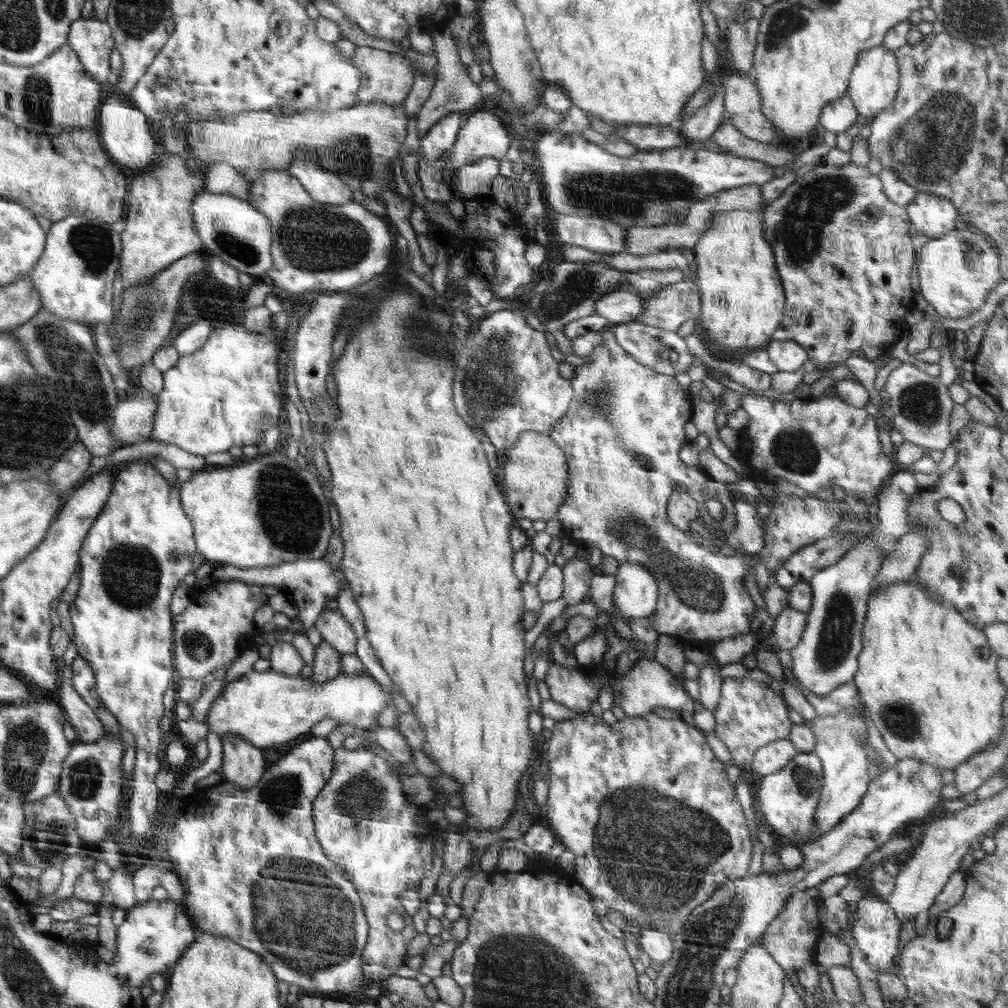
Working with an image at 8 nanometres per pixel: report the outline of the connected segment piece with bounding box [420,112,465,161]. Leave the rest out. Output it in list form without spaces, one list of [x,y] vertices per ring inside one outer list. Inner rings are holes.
[[[459,112],[447,114],[420,139],[421,155],[436,161],[447,152],[452,152],[465,115]]]

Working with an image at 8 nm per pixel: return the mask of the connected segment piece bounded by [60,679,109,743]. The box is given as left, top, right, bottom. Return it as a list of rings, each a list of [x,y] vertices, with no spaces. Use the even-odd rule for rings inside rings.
[[[70,679],[61,683],[60,703],[74,727],[76,742],[93,743],[109,733],[109,730],[103,729],[103,724],[93,709],[86,705],[80,693],[76,692],[74,682]]]

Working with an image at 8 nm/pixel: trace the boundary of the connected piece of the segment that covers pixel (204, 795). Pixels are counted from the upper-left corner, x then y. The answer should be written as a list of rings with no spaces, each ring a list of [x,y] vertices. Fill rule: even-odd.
[[[327,737],[310,738],[304,744],[298,744],[294,750],[284,754],[274,766],[272,766],[272,778],[270,778],[270,766],[264,769],[255,788],[240,791],[232,783],[226,781],[213,782],[213,784],[200,784],[198,790],[186,795],[184,811],[178,815],[175,825],[167,838],[168,853],[172,860],[173,872],[177,874],[186,893],[184,906],[185,915],[189,918],[191,926],[198,928],[200,932],[216,938],[226,938],[236,942],[242,948],[246,948],[264,958],[264,962],[270,964],[272,974],[282,982],[295,984],[300,987],[301,993],[313,996],[325,996],[337,999],[350,992],[363,989],[366,979],[362,972],[362,953],[368,939],[368,923],[365,920],[364,910],[358,891],[351,880],[346,878],[345,872],[337,867],[325,854],[315,835],[313,819],[313,802],[333,771],[335,749],[328,743]]]

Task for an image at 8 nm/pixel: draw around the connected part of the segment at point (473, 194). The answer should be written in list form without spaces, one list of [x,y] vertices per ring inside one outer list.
[[[486,156],[476,162],[459,166],[451,177],[450,189],[455,189],[468,200],[490,196],[491,184],[499,175],[499,161]]]

